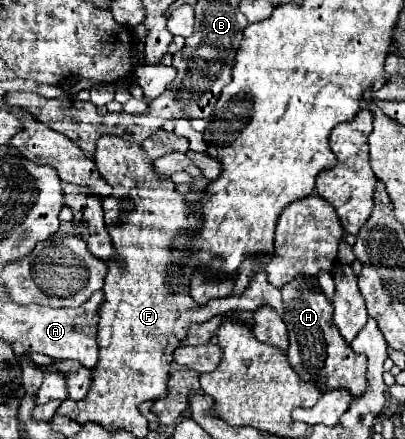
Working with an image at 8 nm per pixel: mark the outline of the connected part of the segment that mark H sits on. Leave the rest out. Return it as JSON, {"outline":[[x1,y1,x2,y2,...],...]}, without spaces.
{"outline":[[302,275,282,287,282,299,286,305,284,323,290,331,288,361,302,381,314,381,322,393,332,389,346,389,356,399,356,395,362,395,366,387,366,359,364,355,354,355,350,345,340,337,332,321,332,303,324,293,312,291,312,287,312,279]]}

